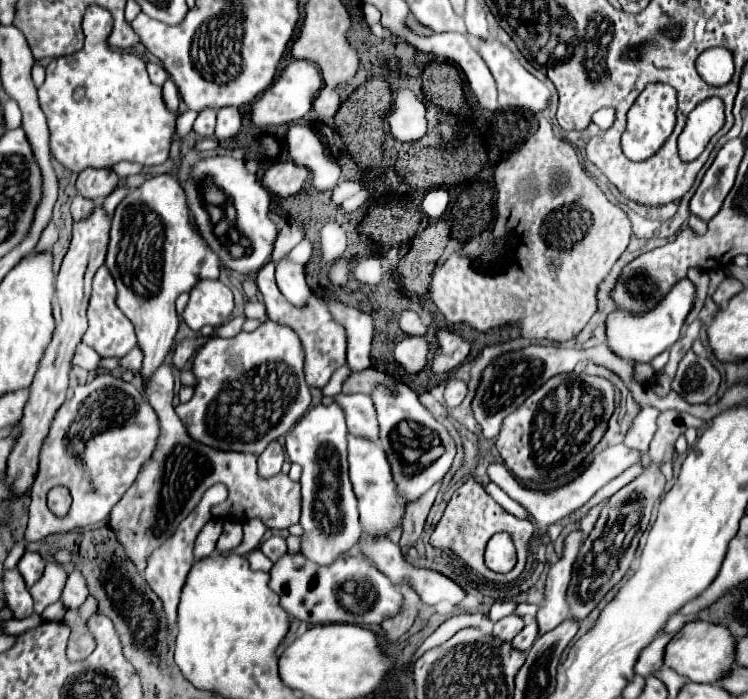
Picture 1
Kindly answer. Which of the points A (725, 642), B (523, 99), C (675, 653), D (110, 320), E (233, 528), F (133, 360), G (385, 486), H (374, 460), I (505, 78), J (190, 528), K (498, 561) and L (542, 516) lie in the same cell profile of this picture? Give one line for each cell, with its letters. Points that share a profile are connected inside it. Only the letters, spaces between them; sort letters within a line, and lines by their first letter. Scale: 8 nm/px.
A C
B I
D
E
F
G H
J
K
L

